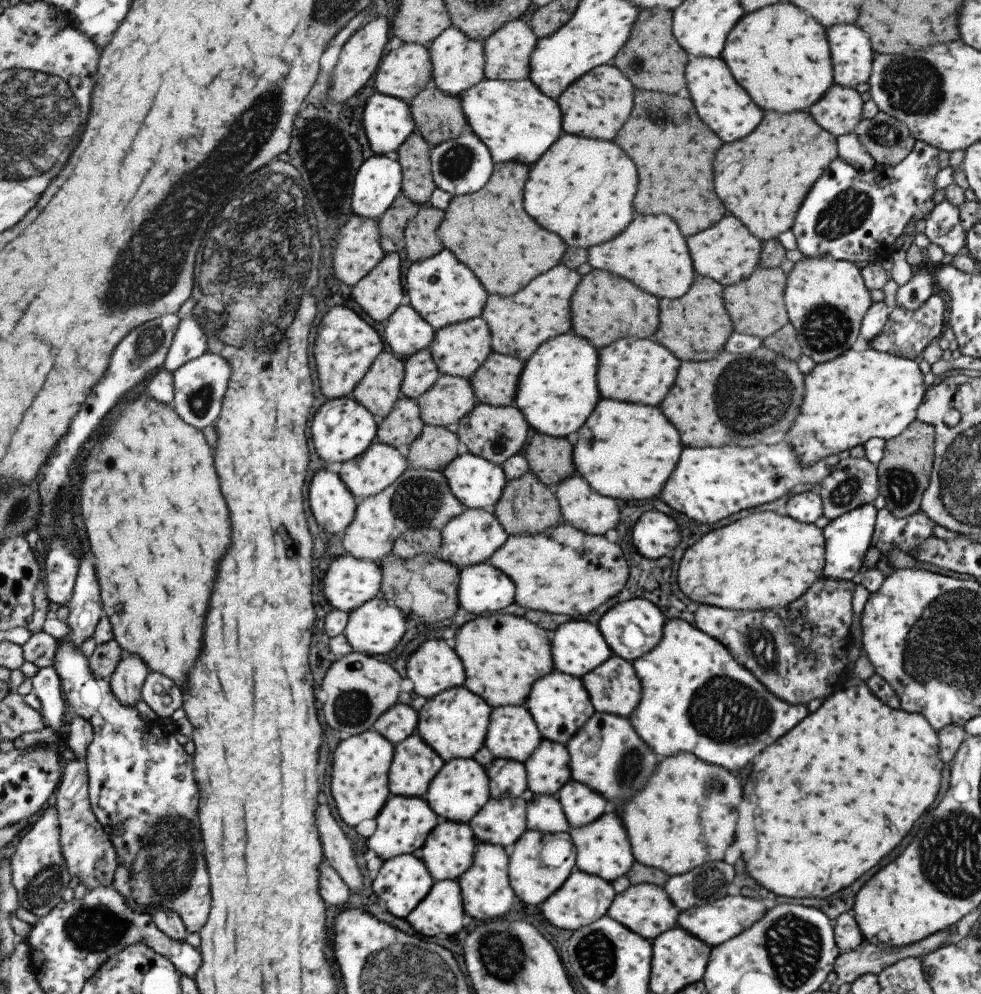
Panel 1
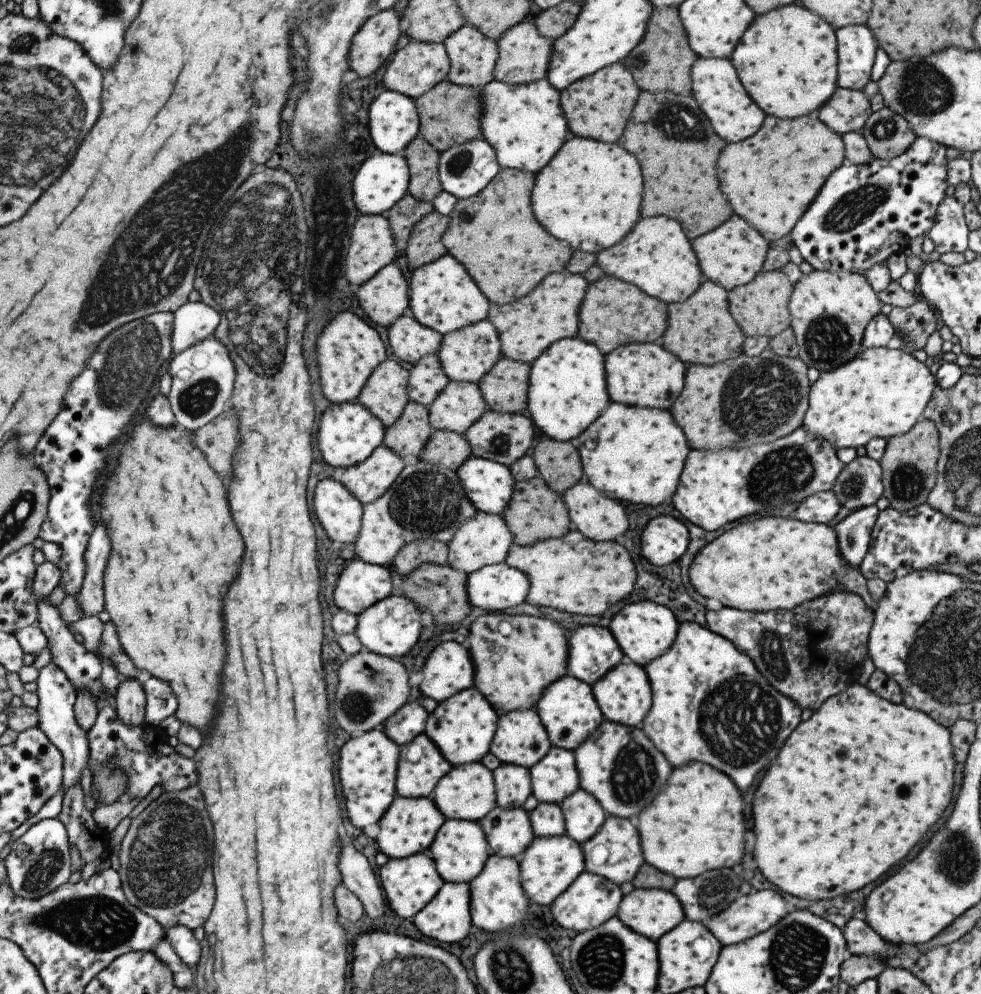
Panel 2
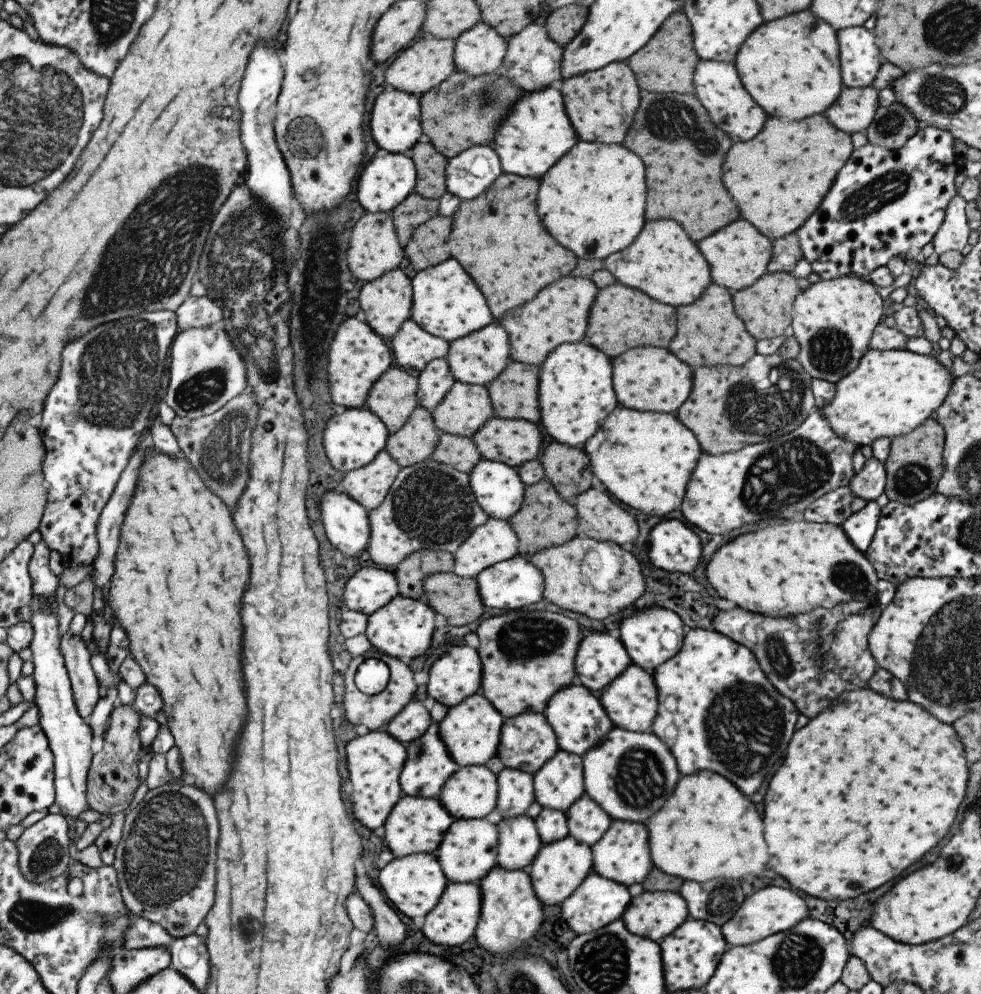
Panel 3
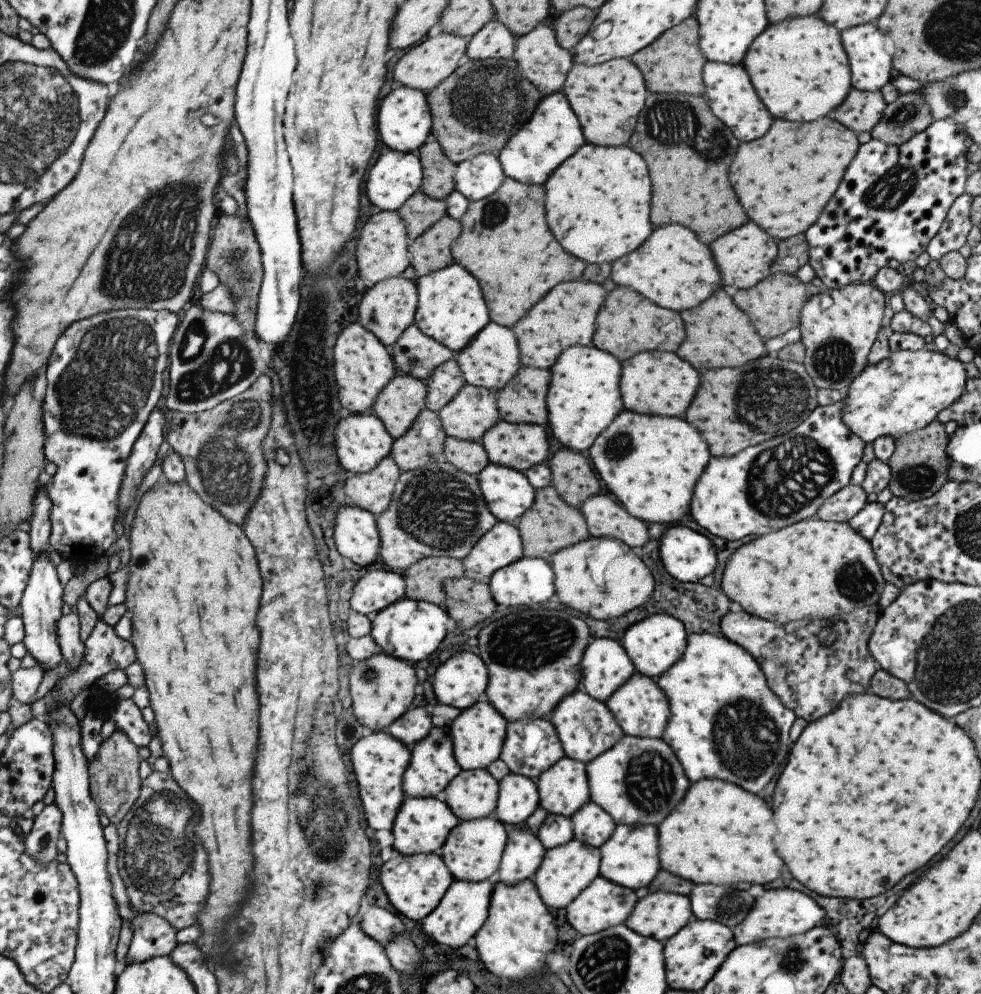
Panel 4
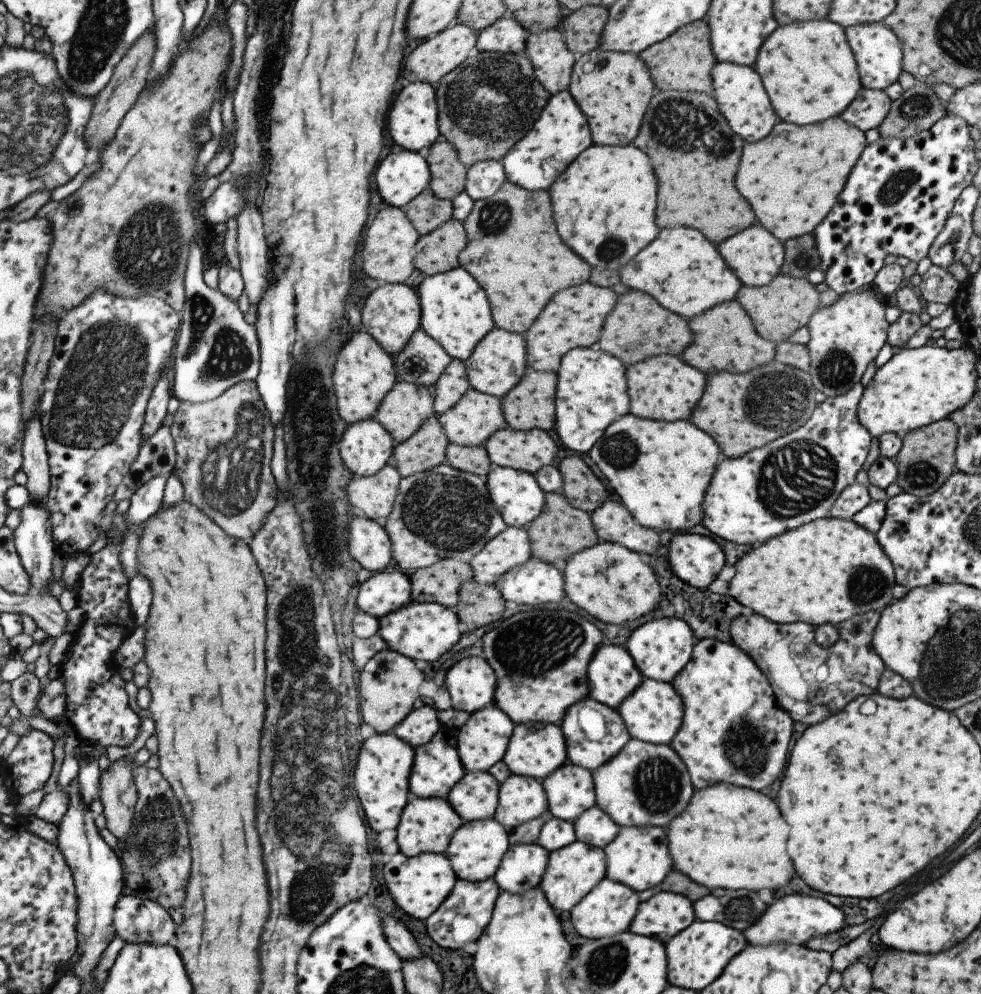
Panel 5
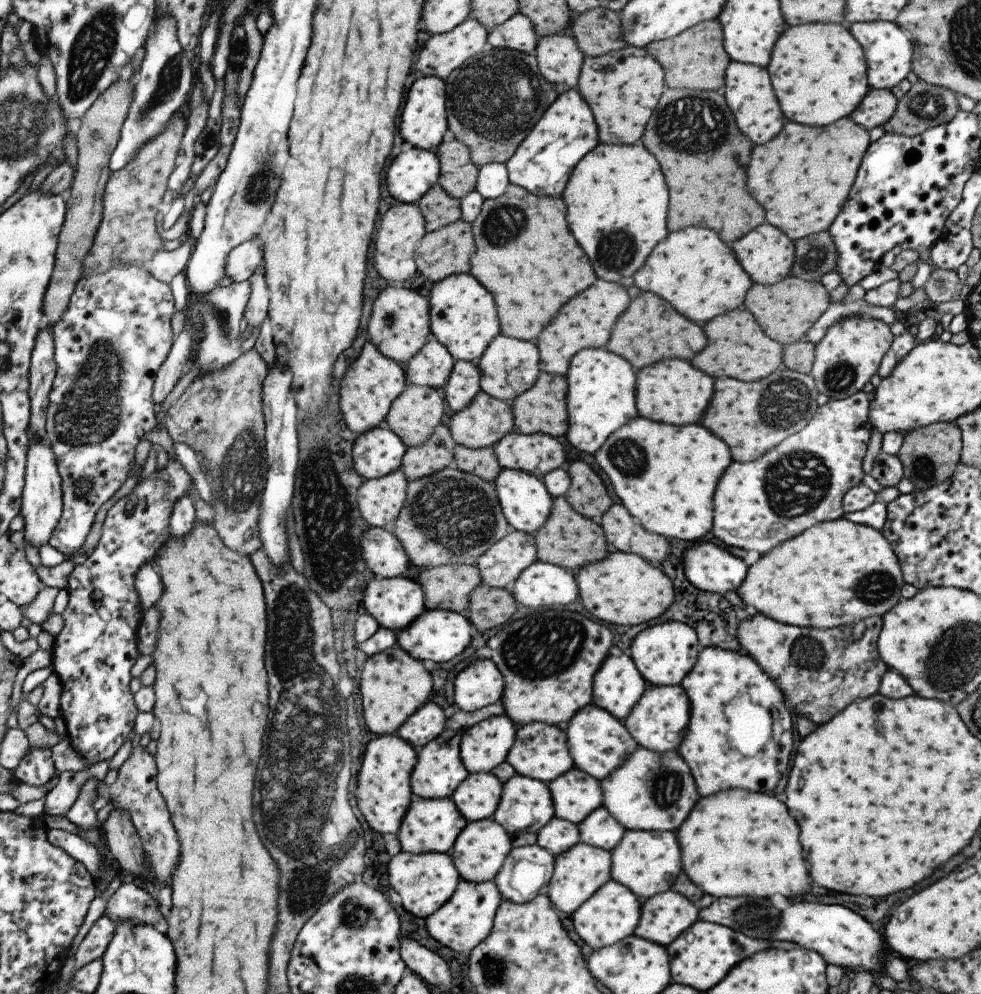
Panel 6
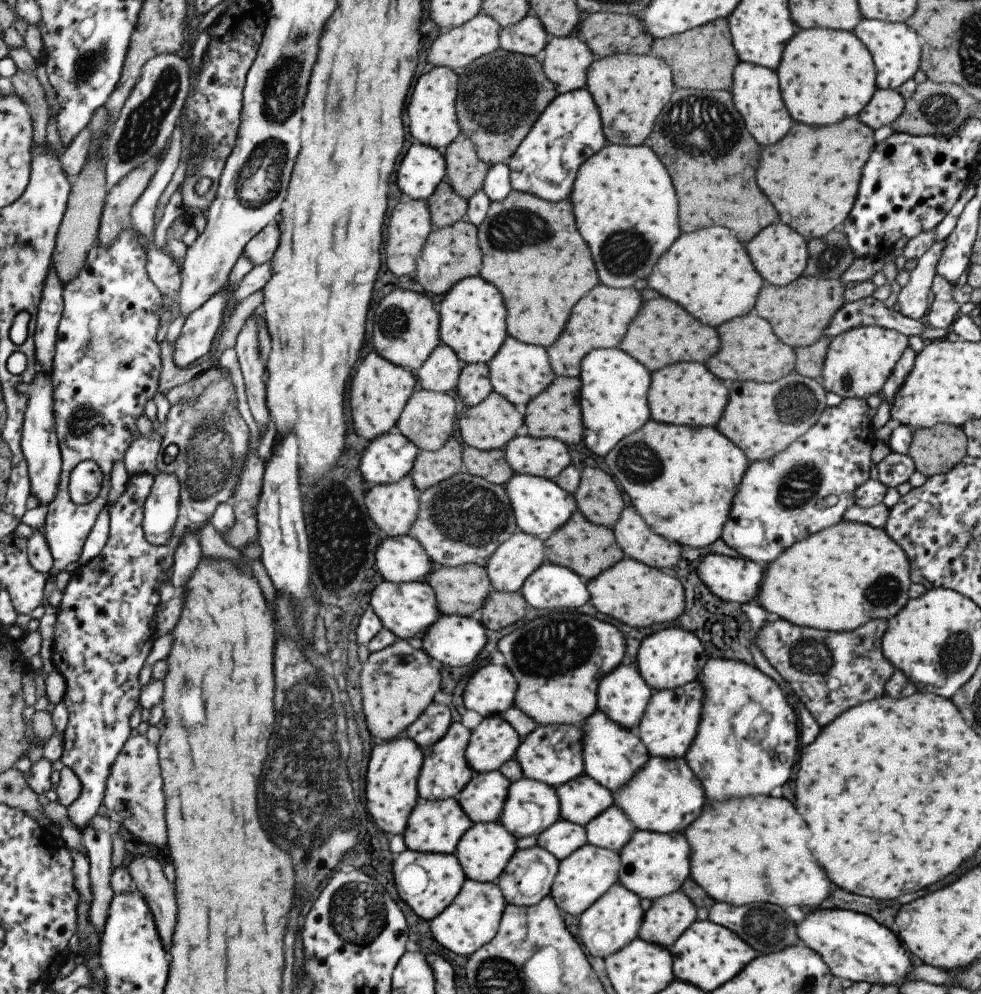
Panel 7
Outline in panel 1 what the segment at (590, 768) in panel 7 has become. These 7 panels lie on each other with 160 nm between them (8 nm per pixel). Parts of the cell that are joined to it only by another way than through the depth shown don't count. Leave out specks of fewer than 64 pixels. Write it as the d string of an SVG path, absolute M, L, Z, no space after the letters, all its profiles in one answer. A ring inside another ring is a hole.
M555 668L531 684L523 706L532 716L542 738L562 745L595 712L581 681L577 677L557 671Z

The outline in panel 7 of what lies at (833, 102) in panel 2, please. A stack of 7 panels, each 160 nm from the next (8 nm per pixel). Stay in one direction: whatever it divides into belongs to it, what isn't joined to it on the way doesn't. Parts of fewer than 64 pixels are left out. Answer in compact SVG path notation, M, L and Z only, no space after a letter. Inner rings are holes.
M876 89L871 100L856 114L857 118L872 131L891 124L903 110L904 99L897 90Z

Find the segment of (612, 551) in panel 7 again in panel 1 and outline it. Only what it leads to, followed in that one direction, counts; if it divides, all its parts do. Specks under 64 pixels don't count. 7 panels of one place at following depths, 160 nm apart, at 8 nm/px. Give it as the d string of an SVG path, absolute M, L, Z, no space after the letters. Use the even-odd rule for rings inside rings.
M529 469L521 478L507 480L500 499L493 506L493 516L507 535L534 535L551 528L561 520L560 506L552 488L539 482Z

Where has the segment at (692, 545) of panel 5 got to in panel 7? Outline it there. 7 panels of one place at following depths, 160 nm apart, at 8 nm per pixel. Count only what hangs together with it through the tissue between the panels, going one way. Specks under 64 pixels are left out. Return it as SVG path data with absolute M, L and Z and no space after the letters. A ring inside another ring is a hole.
M711 553L702 555L696 564L696 575L711 594L739 606L754 600L762 570L743 557Z

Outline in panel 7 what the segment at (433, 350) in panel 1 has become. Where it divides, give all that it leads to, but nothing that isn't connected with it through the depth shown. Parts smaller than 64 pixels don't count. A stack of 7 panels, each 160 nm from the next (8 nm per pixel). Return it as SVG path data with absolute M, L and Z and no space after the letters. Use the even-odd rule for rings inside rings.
M509 335L503 339L498 351L486 365L493 391L506 398L520 413L527 401L539 394L555 378L543 347L518 341Z

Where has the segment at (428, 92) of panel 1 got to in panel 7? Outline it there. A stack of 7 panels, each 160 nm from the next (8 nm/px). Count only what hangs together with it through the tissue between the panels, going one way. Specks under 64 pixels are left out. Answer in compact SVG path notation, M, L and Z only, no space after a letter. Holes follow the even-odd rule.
M499 48L472 60L454 73L459 82L455 114L461 136L471 141L477 158L488 166L507 162L538 119L539 113L557 95L554 84L543 74L539 58Z

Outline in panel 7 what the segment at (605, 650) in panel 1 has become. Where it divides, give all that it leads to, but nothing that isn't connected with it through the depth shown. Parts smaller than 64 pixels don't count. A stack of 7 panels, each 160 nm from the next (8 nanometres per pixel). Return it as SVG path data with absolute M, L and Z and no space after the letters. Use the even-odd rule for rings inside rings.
M619 663L597 683L596 710L623 728L635 730L652 692L635 665Z

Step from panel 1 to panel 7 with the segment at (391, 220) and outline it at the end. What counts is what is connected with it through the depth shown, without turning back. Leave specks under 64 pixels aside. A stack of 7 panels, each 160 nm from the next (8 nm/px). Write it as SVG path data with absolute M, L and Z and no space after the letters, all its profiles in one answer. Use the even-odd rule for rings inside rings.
M446 180L437 184L431 196L424 201L435 229L455 224L466 213L466 199L455 194Z

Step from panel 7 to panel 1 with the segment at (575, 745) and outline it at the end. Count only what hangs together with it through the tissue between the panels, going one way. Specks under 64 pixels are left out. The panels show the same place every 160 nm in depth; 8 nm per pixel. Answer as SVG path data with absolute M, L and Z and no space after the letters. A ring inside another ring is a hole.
M523 705L491 709L484 746L493 759L524 763L542 739L532 716Z

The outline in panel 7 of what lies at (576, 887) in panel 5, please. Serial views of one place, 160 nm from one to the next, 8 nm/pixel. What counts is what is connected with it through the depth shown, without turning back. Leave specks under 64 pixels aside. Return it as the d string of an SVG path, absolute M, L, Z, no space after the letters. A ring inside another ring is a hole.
M583 844L559 861L549 896L562 914L581 914L599 898L612 884L618 883L618 853L590 844Z

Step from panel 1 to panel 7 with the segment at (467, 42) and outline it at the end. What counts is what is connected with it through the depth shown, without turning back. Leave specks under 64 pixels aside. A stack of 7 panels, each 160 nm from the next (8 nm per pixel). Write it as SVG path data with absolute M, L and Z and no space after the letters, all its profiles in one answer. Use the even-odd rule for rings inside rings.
M530 13L519 22L501 28L498 34L498 48L507 52L539 58L548 37L541 21Z

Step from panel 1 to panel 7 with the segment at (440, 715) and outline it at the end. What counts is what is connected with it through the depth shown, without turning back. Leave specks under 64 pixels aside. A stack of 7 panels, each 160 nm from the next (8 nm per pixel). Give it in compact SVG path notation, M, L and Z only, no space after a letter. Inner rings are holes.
M495 715L483 717L477 727L470 731L470 737L465 749L465 760L474 774L497 771L503 763L514 756L519 743L519 735L502 717Z

